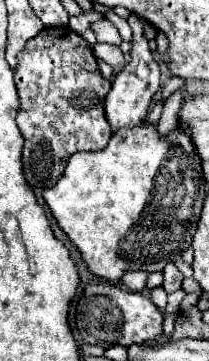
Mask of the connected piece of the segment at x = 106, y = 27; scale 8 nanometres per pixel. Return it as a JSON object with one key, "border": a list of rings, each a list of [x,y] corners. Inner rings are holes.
{"border":[[[101,18],[101,20],[93,22],[91,24],[91,30],[95,32],[97,42],[107,42],[107,44],[115,44],[115,46],[121,44],[121,36],[119,36],[117,28],[107,18]]]}

